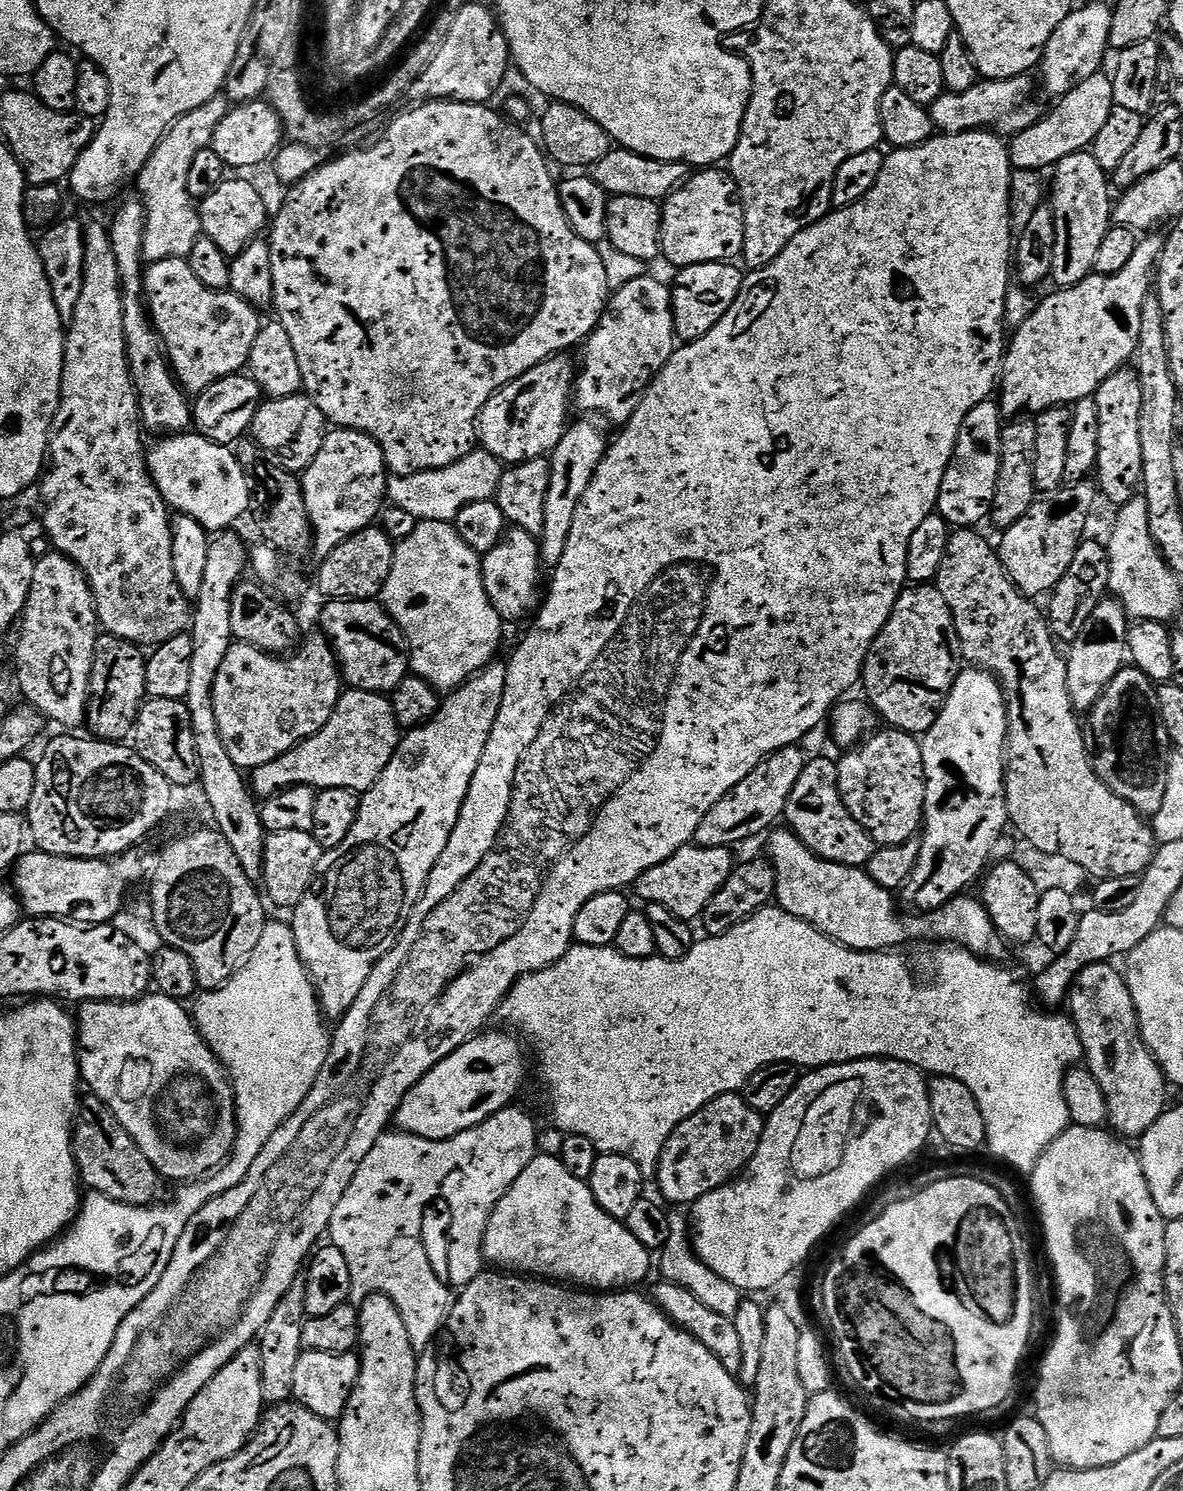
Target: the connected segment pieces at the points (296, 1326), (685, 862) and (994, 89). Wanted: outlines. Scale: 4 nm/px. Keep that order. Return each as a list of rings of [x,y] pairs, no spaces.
[[[297,1278],[290,1290],[282,1294],[282,1302],[274,1306],[274,1314],[270,1314],[270,1319],[266,1321],[266,1326],[258,1337],[262,1354],[262,1398],[265,1405],[286,1404],[293,1399],[298,1358],[305,1352],[302,1346],[302,1330],[309,1318],[306,1310],[306,1286],[303,1279]]]
[[[693,842],[679,848],[666,862],[658,862],[658,866],[650,866],[636,879],[634,891],[644,899],[645,905],[657,904],[666,906],[670,914],[689,922],[696,922],[703,917],[706,906],[718,890],[730,878],[734,867],[734,854],[732,848],[701,848]]]
[[[1025,74],[1009,80],[981,79],[965,92],[945,91],[930,106],[933,129],[946,136],[973,130],[991,130],[1004,138],[1017,136],[1022,130],[1038,123],[1042,115],[1042,107],[1032,97],[1032,78]]]

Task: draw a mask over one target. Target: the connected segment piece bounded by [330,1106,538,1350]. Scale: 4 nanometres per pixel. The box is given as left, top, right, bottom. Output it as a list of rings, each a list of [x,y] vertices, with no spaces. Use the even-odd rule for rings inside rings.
[[[509,1106],[498,1110],[486,1122],[466,1130],[449,1140],[431,1140],[421,1136],[411,1136],[409,1132],[389,1130],[374,1142],[374,1150],[362,1158],[362,1166],[358,1166],[358,1174],[354,1174],[354,1182],[346,1186],[346,1194],[342,1194],[342,1202],[334,1206],[334,1214],[330,1225],[331,1247],[342,1250],[346,1254],[346,1266],[350,1266],[350,1286],[352,1294],[351,1303],[359,1306],[370,1294],[383,1292],[390,1297],[394,1306],[398,1306],[398,1312],[402,1314],[402,1320],[406,1322],[406,1332],[410,1334],[410,1342],[418,1350],[428,1350],[433,1347],[434,1341],[439,1337],[445,1320],[448,1319],[449,1311],[454,1303],[454,1292],[448,1289],[448,1284],[463,1286],[474,1282],[481,1272],[485,1271],[486,1261],[484,1259],[484,1239],[486,1238],[486,1226],[490,1222],[490,1214],[494,1214],[494,1206],[502,1202],[506,1190],[514,1186],[514,1181],[526,1166],[538,1155],[536,1148],[536,1124],[517,1106]]]

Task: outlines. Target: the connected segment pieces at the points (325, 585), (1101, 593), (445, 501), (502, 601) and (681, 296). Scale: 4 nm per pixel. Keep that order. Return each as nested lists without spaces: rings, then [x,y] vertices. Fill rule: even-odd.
[[[383,527],[363,528],[319,561],[316,584],[328,600],[376,600],[384,591],[386,578],[390,578],[395,553],[394,541],[385,534]]]
[[[1091,538],[1081,540],[1074,554],[1074,562],[1070,562],[1070,570],[1066,570],[1062,582],[1058,582],[1047,601],[1046,619],[1057,641],[1071,642],[1078,638],[1078,634],[1082,634],[1082,626],[1086,626],[1090,614],[1094,614],[1094,606],[1098,606],[1098,602],[1105,599],[1109,591],[1109,578],[1110,558],[1107,547]]]
[[[477,450],[466,454],[466,458],[450,466],[422,470],[418,474],[392,476],[388,481],[387,499],[391,507],[414,514],[417,522],[429,520],[450,524],[462,509],[470,506],[470,502],[486,502],[493,499],[498,484],[502,482],[504,470],[505,465],[501,464],[498,458],[494,458],[494,454]]]
[[[512,528],[504,539],[494,546],[494,550],[483,553],[482,582],[486,586],[486,594],[490,602],[498,610],[501,620],[511,622],[523,616],[531,617],[537,611],[542,600],[542,584],[540,588],[540,541],[526,530]]]
[[[732,262],[719,264],[695,264],[689,268],[681,268],[675,273],[676,281],[671,281],[672,313],[674,314],[674,330],[681,341],[691,342],[710,334],[718,322],[734,306],[740,288],[744,285],[745,273]]]

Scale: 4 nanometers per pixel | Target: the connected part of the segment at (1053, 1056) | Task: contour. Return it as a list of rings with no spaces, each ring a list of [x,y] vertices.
[[[769,906],[769,907],[766,907],[766,908],[763,908],[763,909],[762,909],[762,910],[758,910],[758,911],[757,911],[757,912],[755,912],[755,913],[754,913],[754,914],[753,914],[753,915],[752,915],[752,916],[751,916],[751,917],[750,917],[750,918],[749,918],[749,919],[748,919],[748,920],[747,920],[747,921],[746,921],[746,922],[742,922],[742,923],[741,923],[741,924],[739,924],[739,925],[738,925],[738,926],[734,926],[734,927],[733,927],[733,928],[731,928],[731,929],[730,929],[730,930],[726,930],[726,931],[725,931],[725,932],[724,932],[724,933],[723,933],[723,934],[722,934],[722,935],[720,935],[720,936],[708,936],[708,937],[707,937],[707,938],[703,938],[703,939],[704,939],[704,940],[700,940],[700,939],[697,939],[697,940],[696,940],[696,941],[695,941],[695,943],[693,943],[693,946],[692,946],[692,948],[691,948],[691,949],[690,949],[690,951],[688,951],[688,953],[687,953],[687,954],[685,954],[685,956],[684,956],[684,957],[683,957],[683,958],[681,958],[681,959],[680,959],[680,960],[668,960],[668,959],[667,959],[667,958],[665,958],[665,957],[664,957],[664,956],[661,956],[661,955],[659,955],[659,954],[657,954],[657,955],[654,955],[654,956],[651,956],[651,957],[650,957],[650,958],[646,958],[646,959],[645,959],[645,960],[643,960],[643,959],[642,959],[642,958],[626,958],[626,954],[622,954],[622,953],[621,953],[621,952],[620,952],[620,951],[619,951],[619,950],[618,950],[618,949],[617,949],[617,948],[616,948],[616,947],[614,947],[614,946],[613,946],[613,947],[611,947],[611,948],[599,948],[599,947],[598,947],[598,946],[586,946],[586,945],[585,945],[585,944],[576,944],[576,945],[575,945],[575,946],[573,946],[573,947],[571,947],[571,948],[569,948],[569,949],[568,949],[568,952],[567,952],[567,953],[566,953],[566,955],[565,955],[565,956],[564,956],[564,957],[563,957],[563,958],[562,958],[562,959],[560,959],[560,960],[559,960],[559,961],[558,961],[558,962],[554,962],[554,963],[553,963],[553,964],[552,964],[552,965],[550,965],[550,967],[548,967],[548,968],[543,968],[543,969],[542,969],[542,970],[538,970],[538,971],[537,971],[537,972],[531,972],[531,973],[530,973],[530,974],[526,974],[526,975],[525,975],[525,976],[522,976],[522,977],[520,977],[520,979],[519,979],[519,980],[517,980],[517,981],[516,981],[516,984],[515,984],[515,985],[514,985],[514,987],[513,987],[513,988],[512,988],[512,989],[511,989],[511,990],[509,990],[509,992],[508,992],[508,993],[507,993],[507,994],[506,994],[506,998],[505,998],[505,999],[504,999],[504,1000],[503,1000],[503,1002],[501,1002],[501,1003],[500,1003],[500,1007],[499,1007],[499,1009],[498,1009],[498,1016],[499,1016],[499,1018],[500,1018],[500,1017],[501,1017],[501,1018],[502,1018],[502,1019],[504,1019],[504,1020],[505,1020],[505,1022],[506,1022],[506,1023],[508,1023],[508,1024],[509,1024],[509,1026],[508,1026],[508,1025],[507,1025],[507,1027],[508,1027],[508,1028],[509,1028],[509,1029],[512,1029],[512,1028],[520,1028],[520,1032],[521,1032],[521,1033],[520,1033],[520,1032],[519,1032],[519,1035],[520,1035],[520,1036],[521,1036],[521,1037],[523,1037],[523,1039],[524,1039],[524,1040],[525,1040],[525,1041],[526,1041],[526,1044],[527,1044],[527,1040],[526,1040],[526,1039],[528,1039],[528,1044],[529,1044],[529,1045],[528,1045],[528,1044],[527,1044],[527,1047],[528,1047],[528,1048],[529,1048],[529,1049],[530,1049],[530,1052],[531,1052],[531,1048],[530,1048],[530,1047],[532,1047],[532,1052],[533,1052],[533,1054],[534,1054],[534,1055],[536,1055],[536,1064],[537,1064],[537,1066],[538,1066],[538,1067],[540,1067],[540,1080],[541,1080],[541,1082],[542,1082],[542,1083],[544,1083],[544,1088],[545,1088],[545,1090],[546,1090],[546,1091],[548,1091],[548,1096],[549,1096],[549,1098],[550,1098],[550,1099],[552,1099],[552,1116],[553,1116],[553,1118],[554,1118],[554,1119],[556,1119],[556,1124],[557,1124],[557,1126],[558,1126],[558,1127],[560,1127],[560,1128],[561,1128],[561,1130],[562,1130],[562,1131],[561,1131],[561,1133],[564,1133],[564,1134],[567,1134],[567,1135],[570,1135],[570,1136],[585,1136],[585,1137],[586,1137],[586,1138],[590,1138],[590,1142],[594,1142],[594,1146],[595,1146],[595,1147],[596,1147],[596,1151],[597,1151],[597,1153],[600,1153],[600,1154],[603,1154],[603,1153],[606,1153],[606,1152],[616,1152],[616,1153],[617,1153],[617,1154],[618,1154],[618,1155],[619,1155],[619,1156],[629,1156],[629,1157],[630,1157],[630,1159],[631,1159],[631,1160],[633,1160],[633,1161],[634,1161],[634,1162],[638,1162],[638,1166],[639,1166],[639,1167],[640,1167],[640,1169],[641,1169],[641,1170],[642,1170],[642,1174],[643,1174],[643,1175],[644,1175],[644,1176],[645,1176],[645,1177],[646,1177],[646,1178],[652,1178],[652,1177],[655,1177],[655,1175],[656,1175],[656,1167],[657,1167],[657,1166],[658,1166],[658,1162],[659,1162],[659,1161],[660,1161],[660,1155],[661,1155],[661,1154],[662,1154],[662,1150],[663,1150],[663,1149],[664,1149],[664,1147],[665,1147],[665,1146],[666,1146],[666,1142],[667,1142],[667,1141],[668,1141],[668,1139],[669,1139],[669,1138],[670,1138],[670,1134],[674,1134],[674,1130],[675,1130],[675,1129],[676,1129],[676,1128],[677,1128],[677,1127],[678,1127],[678,1125],[680,1125],[680,1123],[681,1123],[681,1122],[682,1122],[682,1121],[683,1121],[683,1120],[685,1120],[685,1119],[686,1119],[686,1118],[690,1118],[690,1117],[691,1117],[691,1116],[692,1116],[692,1115],[693,1115],[693,1114],[695,1114],[695,1112],[697,1112],[697,1111],[698,1111],[698,1110],[702,1110],[702,1106],[706,1106],[706,1105],[707,1105],[707,1104],[708,1104],[708,1103],[710,1103],[710,1102],[711,1102],[711,1100],[712,1100],[712,1099],[713,1099],[713,1098],[715,1098],[715,1097],[716,1097],[716,1096],[721,1096],[721,1095],[722,1095],[722,1094],[726,1094],[726,1093],[727,1093],[727,1092],[740,1092],[740,1091],[741,1091],[741,1089],[743,1089],[743,1087],[744,1087],[744,1085],[745,1085],[745,1084],[747,1084],[747,1082],[748,1082],[748,1079],[750,1079],[750,1078],[751,1078],[751,1077],[752,1077],[752,1075],[753,1075],[753,1074],[755,1074],[755,1072],[757,1072],[757,1071],[758,1071],[758,1070],[762,1070],[762,1069],[763,1069],[763,1068],[765,1068],[765,1067],[766,1067],[766,1066],[770,1066],[770,1065],[771,1065],[771,1064],[774,1064],[774,1063],[777,1063],[777,1062],[791,1062],[791,1063],[793,1063],[793,1064],[795,1064],[795,1065],[797,1065],[797,1066],[799,1066],[799,1067],[800,1067],[800,1068],[801,1068],[801,1069],[804,1069],[804,1070],[815,1070],[815,1069],[817,1069],[817,1068],[822,1068],[822,1067],[824,1067],[824,1065],[825,1065],[825,1064],[848,1064],[848,1063],[849,1063],[849,1062],[851,1062],[851,1060],[874,1060],[874,1059],[877,1059],[877,1058],[883,1058],[883,1059],[886,1059],[886,1060],[900,1060],[900,1061],[901,1061],[901,1062],[902,1062],[902,1063],[903,1063],[903,1064],[909,1064],[909,1065],[910,1065],[910,1066],[914,1066],[914,1067],[915,1067],[915,1068],[918,1068],[918,1069],[920,1069],[920,1071],[921,1071],[921,1072],[923,1072],[923,1073],[925,1073],[925,1074],[931,1074],[931,1075],[932,1075],[932,1076],[949,1076],[949,1077],[950,1077],[950,1078],[954,1078],[954,1079],[955,1079],[955,1080],[957,1080],[957,1081],[958,1081],[958,1082],[962,1082],[962,1083],[963,1083],[963,1084],[964,1084],[964,1085],[966,1085],[966,1086],[967,1086],[967,1088],[968,1088],[968,1089],[969,1089],[969,1090],[970,1090],[970,1094],[974,1094],[974,1098],[975,1098],[975,1099],[976,1099],[976,1101],[977,1101],[977,1102],[978,1102],[978,1106],[979,1106],[979,1107],[980,1107],[980,1109],[981,1109],[981,1110],[982,1110],[982,1118],[983,1118],[983,1119],[984,1119],[984,1125],[985,1125],[985,1126],[986,1126],[986,1134],[987,1134],[987,1135],[988,1135],[988,1138],[987,1138],[987,1141],[986,1141],[986,1148],[987,1148],[987,1151],[989,1151],[989,1150],[990,1150],[990,1151],[992,1151],[992,1152],[993,1152],[993,1154],[994,1154],[994,1155],[996,1155],[996,1156],[997,1156],[997,1158],[998,1158],[998,1159],[1000,1159],[1000,1160],[1005,1160],[1005,1162],[1006,1162],[1006,1163],[1008,1163],[1008,1164],[1009,1164],[1009,1166],[1010,1166],[1010,1167],[1012,1167],[1012,1168],[1017,1168],[1017,1170],[1018,1170],[1018,1171],[1020,1171],[1020,1172],[1024,1172],[1024,1174],[1031,1174],[1031,1173],[1032,1173],[1032,1171],[1034,1171],[1034,1169],[1036,1169],[1036,1163],[1037,1163],[1037,1162],[1039,1162],[1039,1161],[1040,1161],[1040,1154],[1041,1154],[1041,1152],[1044,1152],[1044,1151],[1046,1151],[1046,1149],[1048,1149],[1048,1147],[1050,1147],[1050,1145],[1052,1145],[1052,1144],[1053,1144],[1053,1142],[1055,1142],[1055,1140],[1056,1140],[1056,1139],[1058,1139],[1058,1137],[1060,1137],[1060,1135],[1062,1135],[1062,1133],[1064,1133],[1064,1132],[1065,1132],[1065,1131],[1066,1131],[1066,1130],[1067,1130],[1067,1129],[1068,1129],[1068,1128],[1069,1128],[1069,1127],[1070,1127],[1070,1117],[1069,1117],[1069,1114],[1068,1114],[1068,1107],[1067,1107],[1067,1106],[1066,1106],[1066,1098],[1065,1098],[1065,1097],[1064,1097],[1064,1075],[1066,1075],[1066,1074],[1067,1074],[1067,1073],[1068,1073],[1068,1070],[1069,1070],[1069,1068],[1071,1068],[1071,1067],[1073,1067],[1073,1066],[1076,1066],[1076,1065],[1079,1065],[1079,1064],[1080,1064],[1080,1063],[1081,1063],[1081,1061],[1083,1061],[1083,1060],[1084,1060],[1084,1047],[1083,1047],[1083,1046],[1081,1046],[1081,1044],[1080,1044],[1080,1035],[1079,1035],[1079,1034],[1078,1034],[1078,1030],[1077,1030],[1077,1029],[1076,1029],[1076,1023],[1075,1023],[1075,1022],[1074,1022],[1074,1021],[1073,1021],[1073,1020],[1071,1020],[1071,1019],[1070,1019],[1070,1018],[1069,1018],[1069,1017],[1068,1017],[1068,1016],[1067,1016],[1067,1015],[1064,1015],[1064,1016],[1056,1016],[1056,1015],[1060,1015],[1060,1014],[1057,1014],[1057,1013],[1056,1013],[1056,1012],[1055,1012],[1055,1011],[1052,1011],[1052,1010],[1041,1010],[1041,1009],[1040,1009],[1040,1008],[1039,1008],[1039,1007],[1036,1007],[1036,1008],[1037,1008],[1037,1009],[1036,1009],[1036,1008],[1032,1008],[1032,1000],[1033,1000],[1033,1004],[1034,1004],[1034,988],[1033,988],[1033,985],[1032,985],[1032,984],[1031,984],[1031,983],[1029,983],[1029,981],[1028,981],[1028,984],[1027,984],[1027,982],[1026,982],[1026,981],[1024,981],[1024,976],[1023,976],[1023,974],[1022,974],[1022,973],[1020,973],[1020,972],[1019,972],[1019,970],[1018,970],[1018,969],[1016,969],[1016,968],[1000,968],[1000,967],[1004,967],[1004,966],[1001,966],[1001,965],[1000,965],[1000,964],[999,964],[999,963],[996,963],[996,962],[993,962],[993,961],[991,961],[991,960],[989,960],[989,959],[987,959],[987,958],[981,958],[981,957],[979,957],[979,956],[976,956],[976,955],[974,955],[974,953],[972,953],[972,952],[970,952],[970,951],[968,951],[968,949],[966,949],[966,948],[961,948],[961,947],[959,947],[959,946],[940,946],[940,947],[937,947],[937,948],[940,948],[940,949],[938,949],[938,950],[937,950],[937,952],[936,952],[936,961],[934,961],[934,962],[933,962],[933,964],[932,964],[932,972],[933,972],[933,976],[932,976],[932,981],[930,981],[930,982],[929,982],[929,984],[923,984],[923,982],[922,982],[922,981],[920,981],[920,980],[919,980],[919,978],[918,978],[918,977],[916,977],[916,976],[915,976],[915,974],[914,974],[914,973],[912,973],[912,968],[911,968],[911,966],[910,966],[910,965],[908,965],[908,964],[907,964],[907,962],[906,962],[906,961],[904,961],[904,960],[903,960],[903,958],[902,958],[902,957],[900,957],[900,956],[896,956],[896,955],[900,955],[900,954],[897,954],[897,953],[896,953],[896,952],[895,952],[895,951],[892,951],[892,950],[885,950],[885,951],[883,951],[883,952],[856,952],[856,951],[855,951],[855,950],[854,950],[854,949],[853,949],[853,948],[847,948],[847,947],[846,947],[846,946],[845,946],[845,944],[840,944],[840,943],[839,943],[839,942],[837,942],[837,941],[836,941],[836,940],[832,940],[832,939],[831,939],[831,938],[829,938],[829,937],[828,937],[828,936],[823,936],[823,935],[822,935],[822,933],[820,933],[820,932],[819,932],[819,930],[818,930],[818,929],[817,929],[817,928],[815,928],[815,927],[814,927],[814,926],[810,926],[810,925],[809,925],[809,924],[807,924],[807,923],[806,923],[806,922],[802,922],[802,921],[801,921],[801,920],[799,920],[799,919],[798,919],[798,918],[794,918],[794,914],[790,914],[790,913],[789,913],[789,912],[786,912],[786,911],[784,911],[784,909],[783,909],[783,908],[781,908],[781,907],[779,907],[779,906]]]

